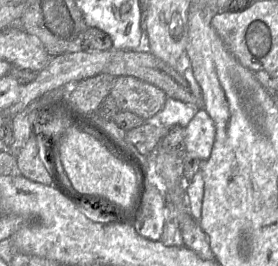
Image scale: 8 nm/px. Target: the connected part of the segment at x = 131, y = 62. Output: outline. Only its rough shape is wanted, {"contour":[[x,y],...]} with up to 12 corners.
{"contour":[[149,50],[116,51],[103,73],[133,76],[202,108],[187,80]]}

